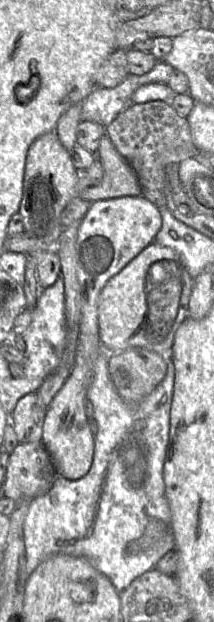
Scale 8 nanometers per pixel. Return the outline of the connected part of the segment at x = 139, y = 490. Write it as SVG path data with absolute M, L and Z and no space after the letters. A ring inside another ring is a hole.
M103 349L95 361L94 377L87 391L87 399L94 406L94 417L98 423L91 468L78 480L72 481L57 475L48 492L30 501L23 522L23 539L28 574L53 555L84 557L121 592L134 579L156 568L156 564L166 553L175 550L172 517L164 482L175 366L166 372L162 382L149 396L132 407L116 391L109 376L108 360L108 353Z

